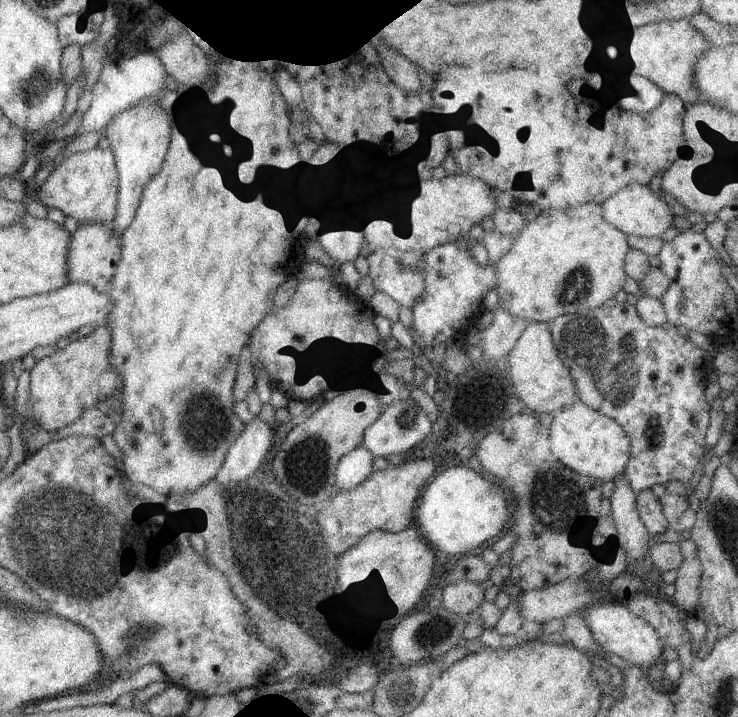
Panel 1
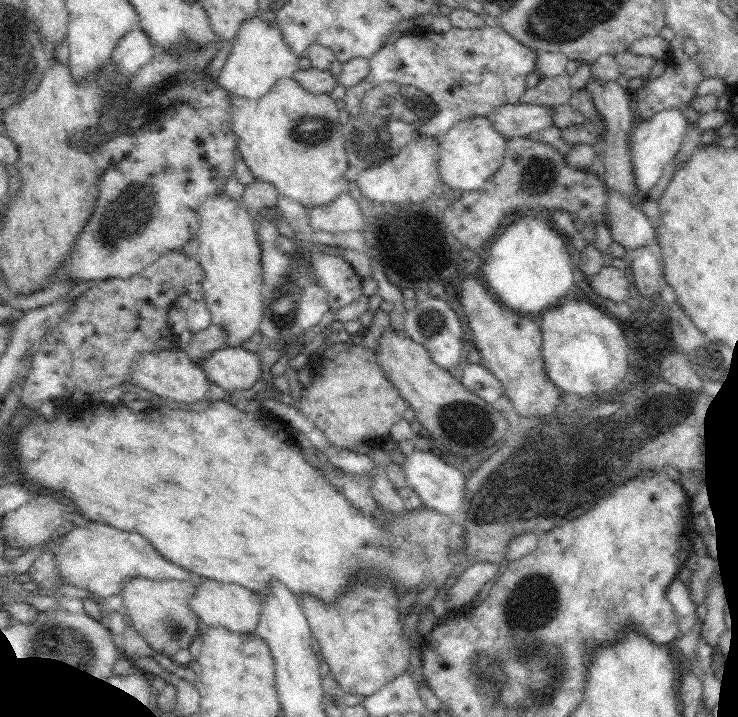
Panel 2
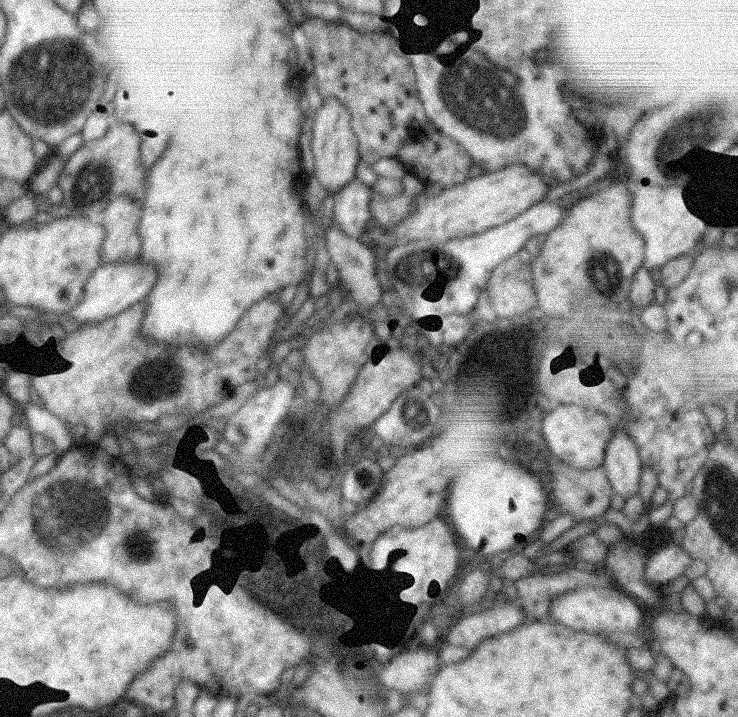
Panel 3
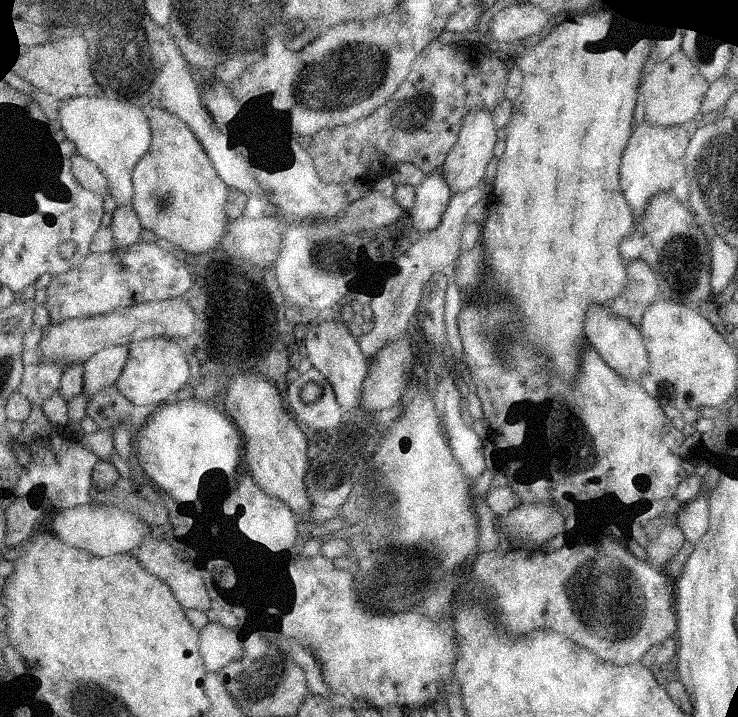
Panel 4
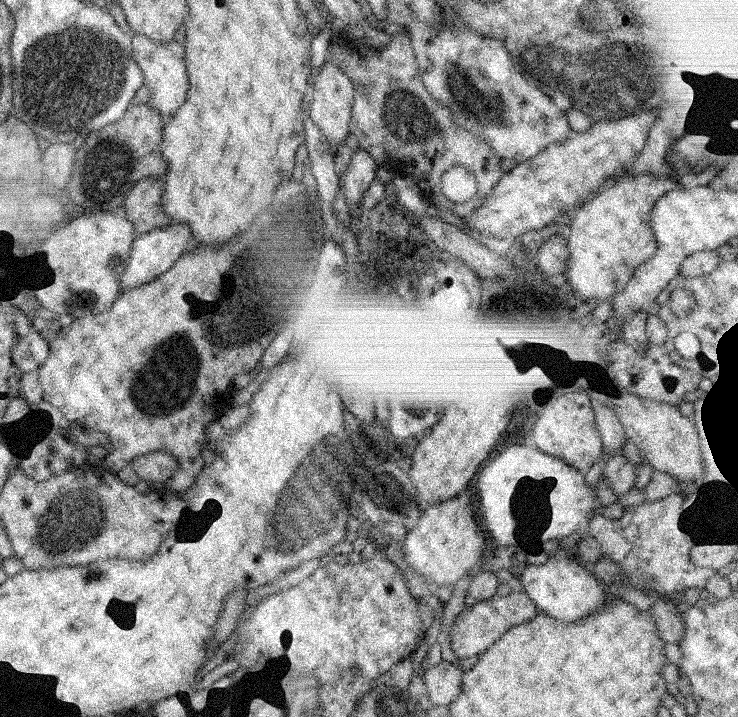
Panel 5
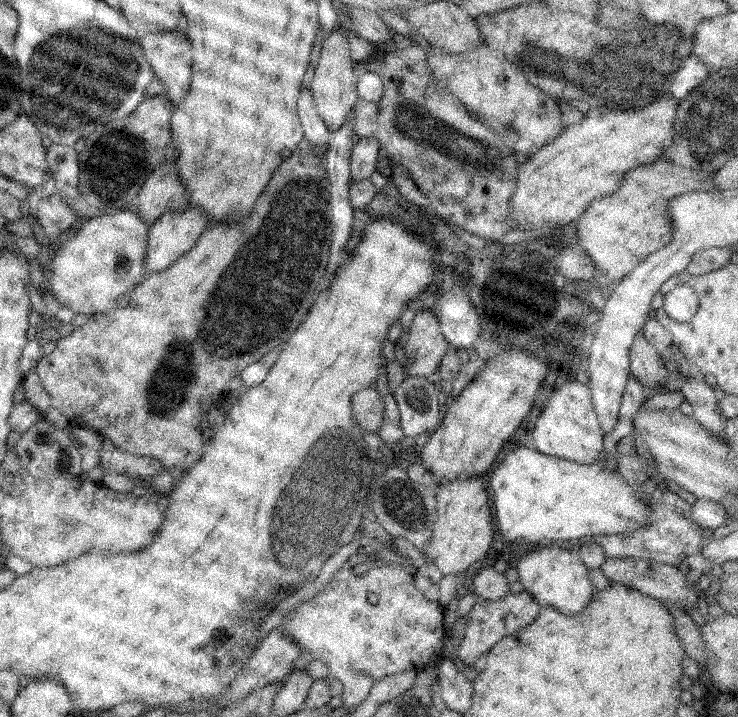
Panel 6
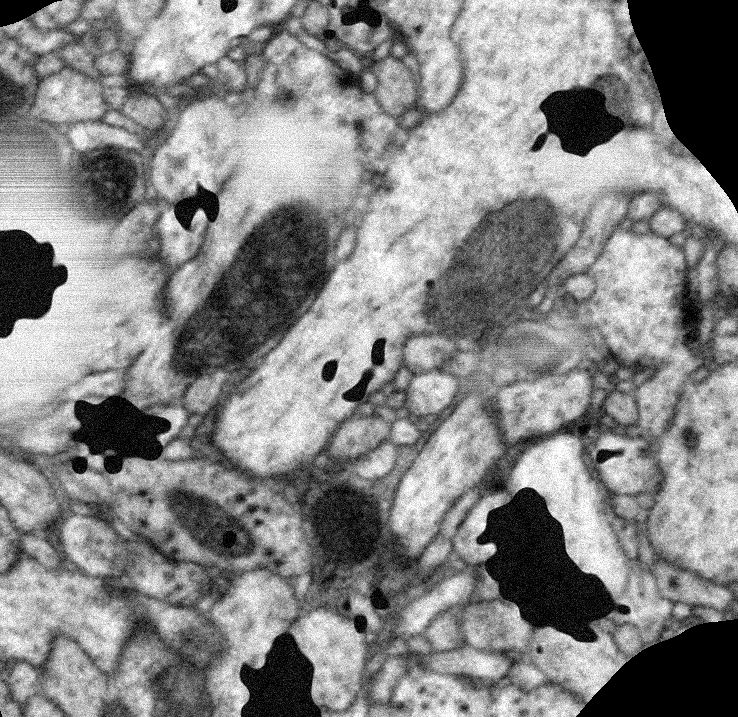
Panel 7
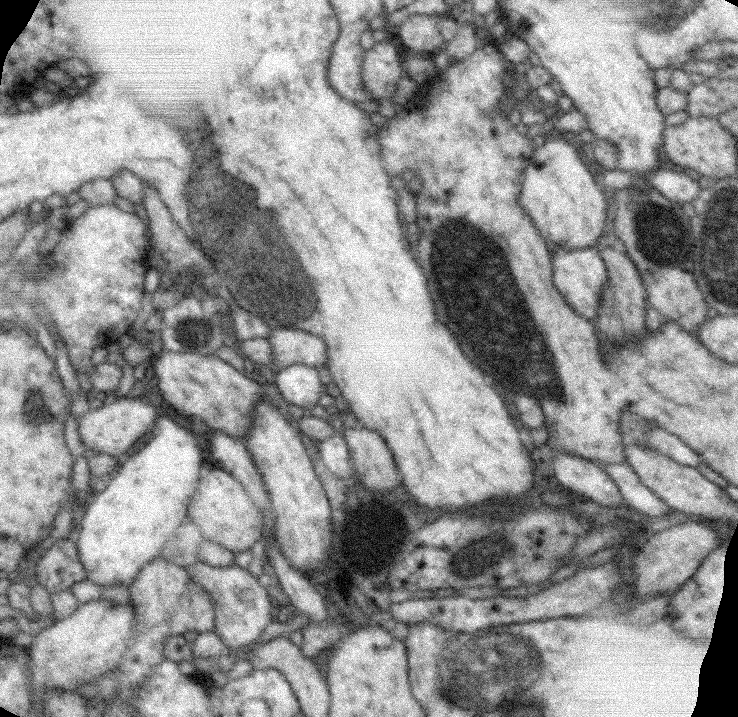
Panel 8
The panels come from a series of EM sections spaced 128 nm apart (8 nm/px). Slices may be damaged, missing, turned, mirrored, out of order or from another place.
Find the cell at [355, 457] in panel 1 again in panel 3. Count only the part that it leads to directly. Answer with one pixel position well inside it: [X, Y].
[362, 481]

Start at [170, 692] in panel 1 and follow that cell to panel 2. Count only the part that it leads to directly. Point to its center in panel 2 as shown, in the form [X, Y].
[698, 586]

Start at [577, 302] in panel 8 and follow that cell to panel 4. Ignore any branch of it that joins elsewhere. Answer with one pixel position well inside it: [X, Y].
[617, 341]

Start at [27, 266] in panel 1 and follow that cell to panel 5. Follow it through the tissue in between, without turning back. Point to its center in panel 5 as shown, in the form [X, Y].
[77, 272]

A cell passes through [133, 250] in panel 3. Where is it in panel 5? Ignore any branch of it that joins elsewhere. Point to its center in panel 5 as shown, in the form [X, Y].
[144, 208]

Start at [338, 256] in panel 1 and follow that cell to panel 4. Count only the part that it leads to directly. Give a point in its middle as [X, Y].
[431, 198]

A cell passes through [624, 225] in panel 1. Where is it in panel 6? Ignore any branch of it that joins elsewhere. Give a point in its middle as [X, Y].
[714, 218]

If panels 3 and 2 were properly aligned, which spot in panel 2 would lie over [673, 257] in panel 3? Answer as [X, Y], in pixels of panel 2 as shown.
[300, 46]

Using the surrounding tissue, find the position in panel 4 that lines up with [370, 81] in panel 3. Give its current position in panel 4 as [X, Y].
[449, 93]

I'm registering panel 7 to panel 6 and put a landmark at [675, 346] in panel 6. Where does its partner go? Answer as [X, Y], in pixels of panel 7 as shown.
[452, 653]

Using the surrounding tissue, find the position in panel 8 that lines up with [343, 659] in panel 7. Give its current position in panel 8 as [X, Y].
[351, 660]

